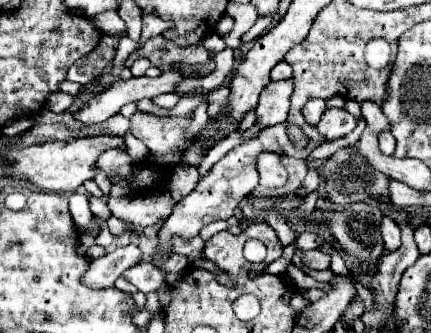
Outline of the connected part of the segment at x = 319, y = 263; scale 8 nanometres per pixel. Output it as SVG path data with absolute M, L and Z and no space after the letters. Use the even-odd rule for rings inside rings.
M304 251L304 265L308 265L308 269L316 269L316 271L324 271L330 269L330 255L324 251Z

